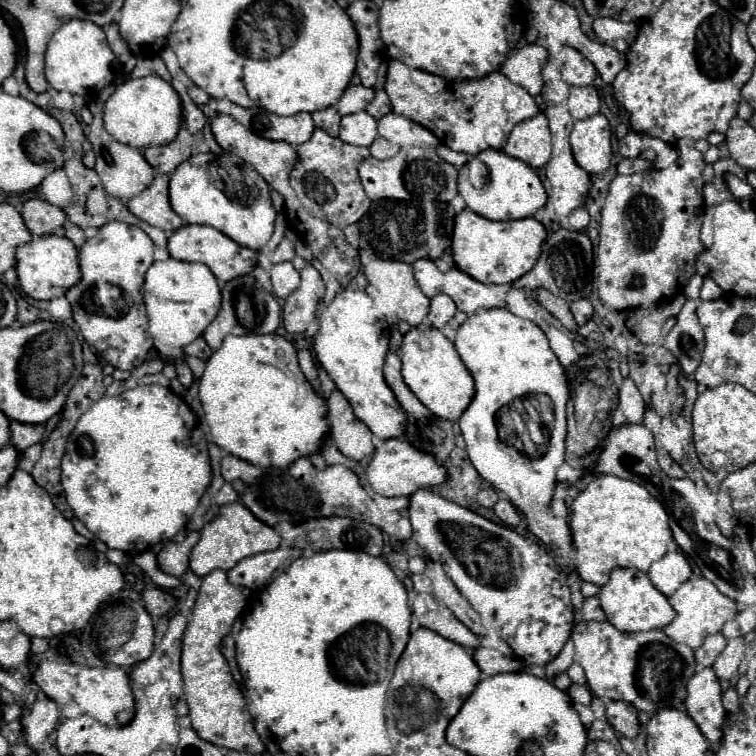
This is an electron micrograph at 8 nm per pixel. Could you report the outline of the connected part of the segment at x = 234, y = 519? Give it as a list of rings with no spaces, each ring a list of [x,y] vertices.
[[[229,502],[225,506],[219,508],[217,516],[207,522],[201,528],[201,536],[199,542],[193,546],[191,554],[189,554],[189,570],[203,578],[209,572],[221,568],[221,570],[231,570],[239,560],[265,552],[265,550],[273,550],[279,544],[281,536],[277,530],[267,528],[263,522],[255,520],[255,516],[251,516],[251,512],[247,512],[247,508],[243,508],[243,504],[239,502]]]

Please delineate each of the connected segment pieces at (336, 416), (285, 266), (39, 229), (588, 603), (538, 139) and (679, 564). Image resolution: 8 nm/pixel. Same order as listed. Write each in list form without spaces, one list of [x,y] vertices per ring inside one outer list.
[[[333,390],[327,402],[329,410],[329,430],[335,446],[353,460],[363,460],[373,452],[371,444],[371,432],[369,428],[359,422],[353,412],[349,402],[343,398],[341,392]]]
[[[291,262],[273,264],[271,270],[269,270],[269,278],[271,278],[271,284],[273,284],[273,292],[281,298],[285,298],[299,284],[299,272],[293,268]]]
[[[29,198],[21,204],[21,218],[33,236],[47,234],[63,224],[65,212],[61,208],[47,204],[43,198]]]
[[[587,596],[579,612],[581,612],[581,618],[583,618],[583,620],[605,620],[605,614],[603,614],[603,610],[599,608],[597,596]]]
[[[539,112],[537,116],[519,122],[505,144],[505,154],[521,162],[549,162],[551,158],[551,134],[547,118]]]
[[[667,552],[663,558],[655,560],[647,570],[653,586],[665,596],[673,594],[681,582],[685,582],[691,574],[689,564],[681,552]]]

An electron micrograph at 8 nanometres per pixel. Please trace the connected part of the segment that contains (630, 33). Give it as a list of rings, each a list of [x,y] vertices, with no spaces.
[[[611,17],[595,18],[592,29],[597,40],[599,38],[599,40],[615,46],[621,53],[627,52],[639,30],[635,22],[621,22],[621,20],[613,20]]]

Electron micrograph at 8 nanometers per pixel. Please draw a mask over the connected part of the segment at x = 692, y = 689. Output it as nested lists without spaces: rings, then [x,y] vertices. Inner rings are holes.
[[[711,666],[695,672],[687,686],[687,696],[683,700],[687,714],[697,722],[701,732],[711,740],[719,742],[721,738],[721,720],[723,720],[723,704],[721,704],[721,686],[715,670]]]

